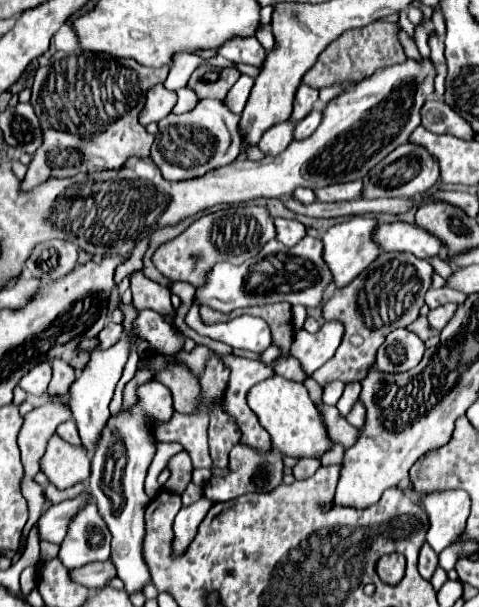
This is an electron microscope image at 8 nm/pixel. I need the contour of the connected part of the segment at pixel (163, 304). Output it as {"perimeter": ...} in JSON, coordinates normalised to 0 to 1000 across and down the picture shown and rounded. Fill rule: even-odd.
{"perimeter":[[[278,448],[273,481],[278,481],[282,507],[290,507],[290,511],[315,507],[315,511],[332,514],[344,530],[361,534],[365,507],[357,504],[357,494],[353,494],[357,481],[344,471],[336,471],[328,465],[315,465],[311,458],[303,458],[299,448]]]}

